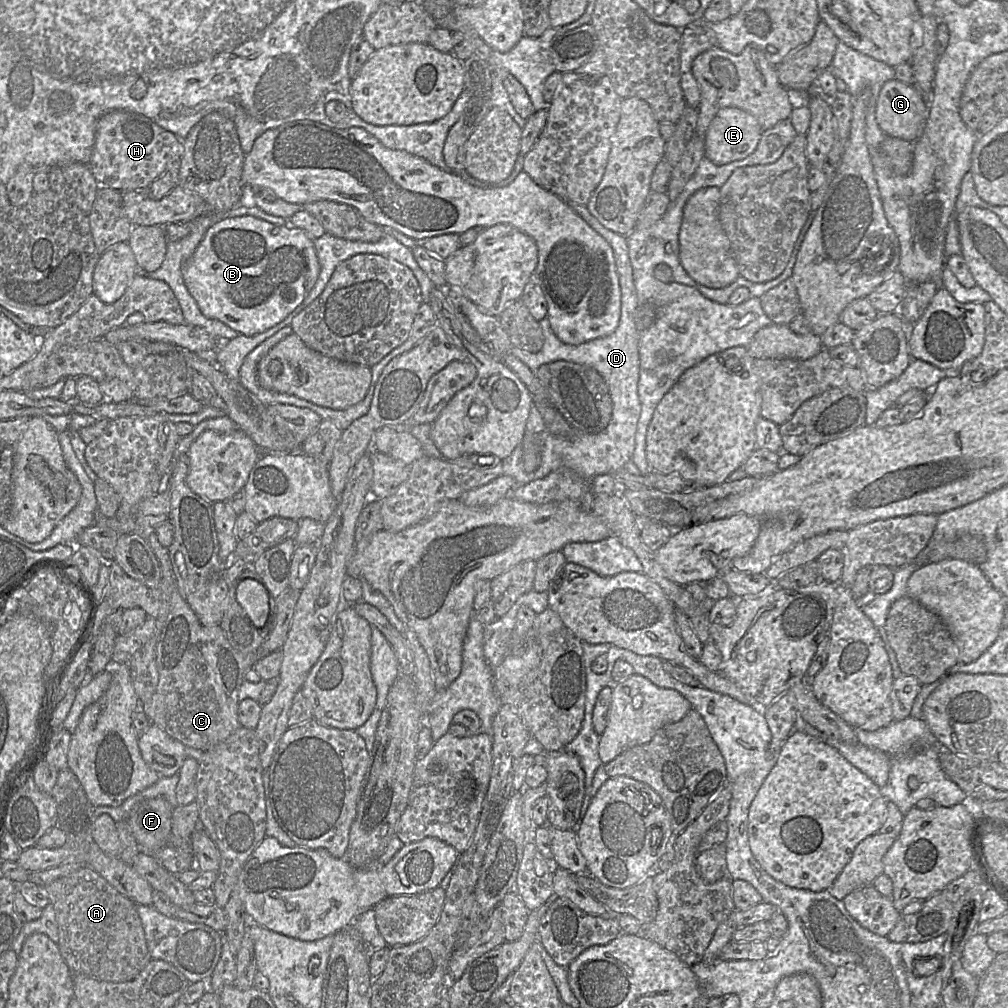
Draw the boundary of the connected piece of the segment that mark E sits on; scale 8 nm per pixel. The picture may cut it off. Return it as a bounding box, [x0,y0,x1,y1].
[703,107,763,165]

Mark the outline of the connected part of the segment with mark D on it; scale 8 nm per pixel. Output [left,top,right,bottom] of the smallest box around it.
[502,203,641,485]

